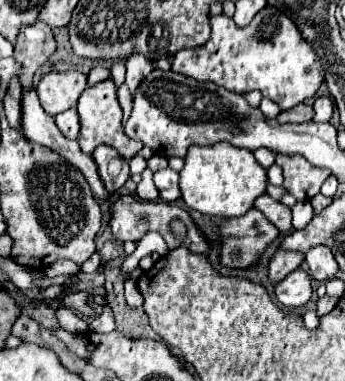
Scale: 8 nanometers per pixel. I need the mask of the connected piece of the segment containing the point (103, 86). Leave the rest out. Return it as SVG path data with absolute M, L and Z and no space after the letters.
M111 78L95 84L95 86L89 86L79 102L77 102L77 112L79 112L79 122L81 122L81 132L79 132L79 146L85 154L91 154L99 144L109 144L113 146L123 158L133 158L141 148L143 144L137 142L137 140L131 140L131 138L125 138L125 132L123 132L123 126L121 126L121 118L123 118L123 112L121 112L121 106L119 106L119 100L117 100L117 88L113 84Z

